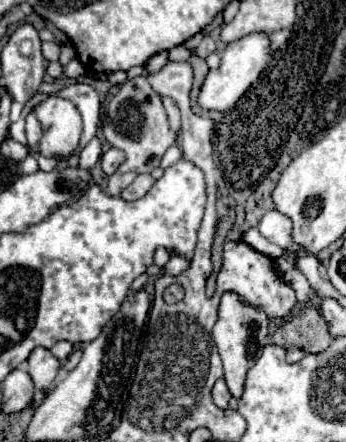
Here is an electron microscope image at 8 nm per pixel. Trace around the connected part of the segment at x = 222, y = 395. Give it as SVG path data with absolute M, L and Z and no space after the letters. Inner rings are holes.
M220 378L216 380L214 388L212 388L212 398L214 398L214 404L218 408L228 408L228 400L230 400L230 392L228 392L228 386L226 382Z

